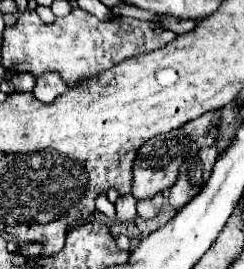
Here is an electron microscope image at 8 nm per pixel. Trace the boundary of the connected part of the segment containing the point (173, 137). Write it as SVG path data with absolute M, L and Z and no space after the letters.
M208 111L206 115L200 115L198 119L188 121L184 127L174 129L166 135L156 135L154 139L146 141L136 157L134 163L134 185L132 185L132 195L136 199L148 199L156 193L166 191L168 187L172 187L176 183L178 177L178 169L180 165L186 161L188 151L192 147L210 147L212 143L220 141L220 121L222 115L220 111Z

